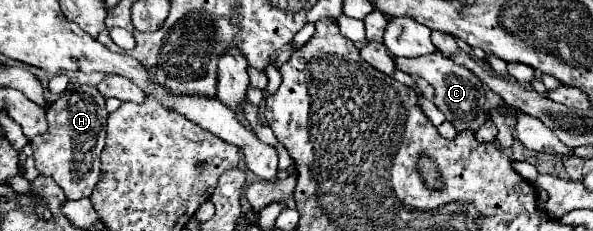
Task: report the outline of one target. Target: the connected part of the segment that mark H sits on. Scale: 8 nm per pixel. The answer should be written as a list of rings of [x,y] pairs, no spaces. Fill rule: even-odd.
[[[78,86],[78,90],[66,90],[54,104],[50,104],[46,112],[46,134],[30,140],[38,172],[54,178],[64,190],[66,200],[88,198],[100,180],[100,152],[106,138],[106,118],[108,112],[102,94],[92,86]]]

